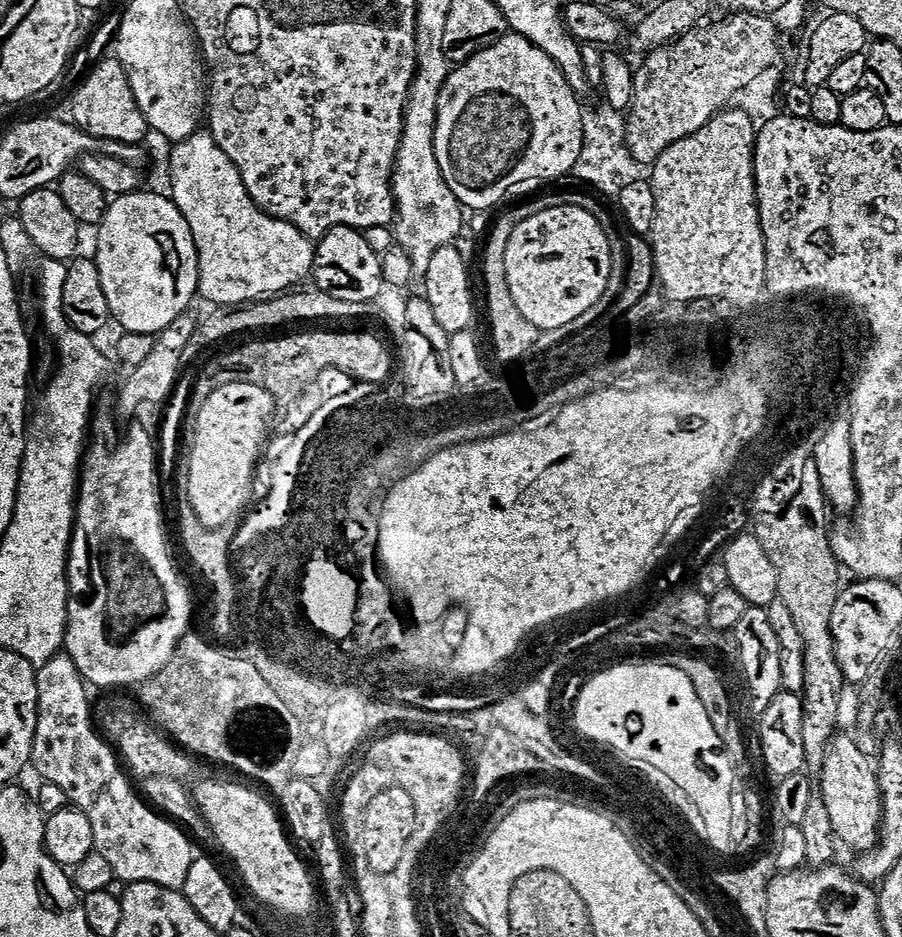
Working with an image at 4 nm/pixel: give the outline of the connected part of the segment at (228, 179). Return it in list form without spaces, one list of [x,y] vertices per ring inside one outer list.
[[[197,130],[190,134],[190,138],[175,141],[173,148],[176,149],[168,160],[168,168],[172,171],[170,199],[178,206],[178,210],[182,210],[182,218],[186,218],[190,234],[194,234],[200,267],[201,297],[205,296],[212,306],[247,306],[271,298],[287,288],[303,285],[311,277],[316,253],[313,241],[292,224],[266,214],[252,201],[242,182],[242,174],[238,174],[234,162],[226,158],[226,150],[218,146],[211,131]]]

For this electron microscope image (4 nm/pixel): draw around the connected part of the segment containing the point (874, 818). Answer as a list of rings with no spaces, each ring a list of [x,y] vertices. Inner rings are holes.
[[[837,734],[828,745],[828,753],[824,759],[823,768],[818,772],[818,795],[826,802],[826,811],[834,822],[837,841],[848,848],[853,848],[856,854],[863,854],[875,848],[880,841],[880,823],[884,820],[884,807],[880,797],[880,777],[875,763],[868,761],[866,753],[860,749],[860,744],[852,736]]]

